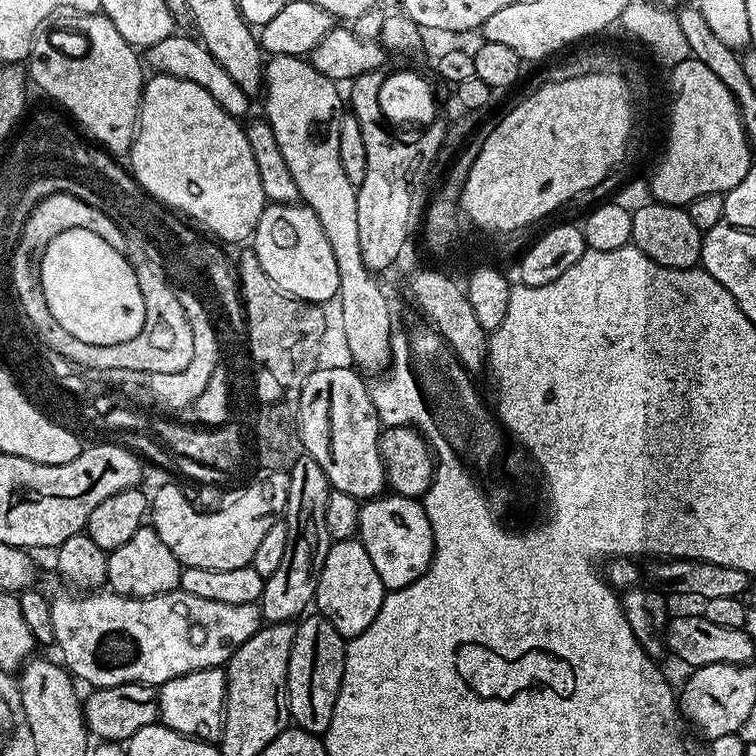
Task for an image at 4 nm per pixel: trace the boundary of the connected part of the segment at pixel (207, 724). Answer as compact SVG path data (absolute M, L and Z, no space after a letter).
M223 667L199 668L196 672L170 678L158 688L159 723L183 736L194 736L197 740L209 742L219 741L224 729L224 699L227 685L228 677Z

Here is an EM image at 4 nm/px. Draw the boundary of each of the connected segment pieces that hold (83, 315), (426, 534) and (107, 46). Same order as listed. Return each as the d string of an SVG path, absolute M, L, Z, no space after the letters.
M91 227L75 228L74 230L66 230L62 234L58 234L44 248L40 262L40 278L38 285L45 296L46 305L49 306L50 312L54 314L54 319L78 342L86 342L90 346L118 346L118 342L130 342L130 338L138 338L138 334L142 330L142 322L146 322L146 304L142 302L142 290L138 286L138 278L136 272L132 269L132 263L128 260L127 255L121 249L110 246L110 242L105 242L103 238L98 238L98 234Z
M381 494L365 500L360 506L360 530L358 539L370 554L378 578L382 578L385 589L410 586L422 574L428 572L434 550L432 523L419 499L399 494Z
M76 14L71 18L73 20L70 21L70 27L78 30L78 34L82 34L88 53L85 56L61 54L52 49L50 39L33 39L32 52L26 61L27 75L33 85L36 83L50 99L57 100L97 140L92 139L97 145L103 146L112 154L127 153L132 147L133 140L136 139L140 96L144 93L146 83L141 57L138 55L137 49L128 44L126 38L122 38L122 34L118 34L118 30L114 30L114 22L110 22L110 18L106 18L102 14Z

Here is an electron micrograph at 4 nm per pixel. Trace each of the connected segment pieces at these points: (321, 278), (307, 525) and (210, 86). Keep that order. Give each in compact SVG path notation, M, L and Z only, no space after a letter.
M303 202L269 203L264 209L262 218L258 218L256 231L250 237L250 248L256 253L262 270L266 270L270 282L274 282L274 286L281 288L287 296L322 305L340 291L338 262L334 258L334 250L330 250L330 242L326 242L326 230L322 230L322 222L318 222L318 214L314 214L314 210L310 210Z
M304 454L292 465L290 476L292 481L286 487L286 511L282 516L282 522L288 528L286 555L282 558L282 566L266 577L264 593L258 601L260 615L269 624L292 622L309 611L316 598L318 578L330 547L326 530L326 498L330 485L322 466Z
M173 34L162 38L162 42L154 42L154 46L143 49L142 60L149 69L153 68L153 73L182 78L186 82L194 82L194 86L202 86L202 90L206 90L210 98L214 98L214 102L226 110L226 114L237 118L249 115L250 97L244 93L242 86L238 86L238 82L234 82L234 78L230 78L230 74L226 74L226 70L222 70L222 66L218 66L214 54L210 54L195 35Z

